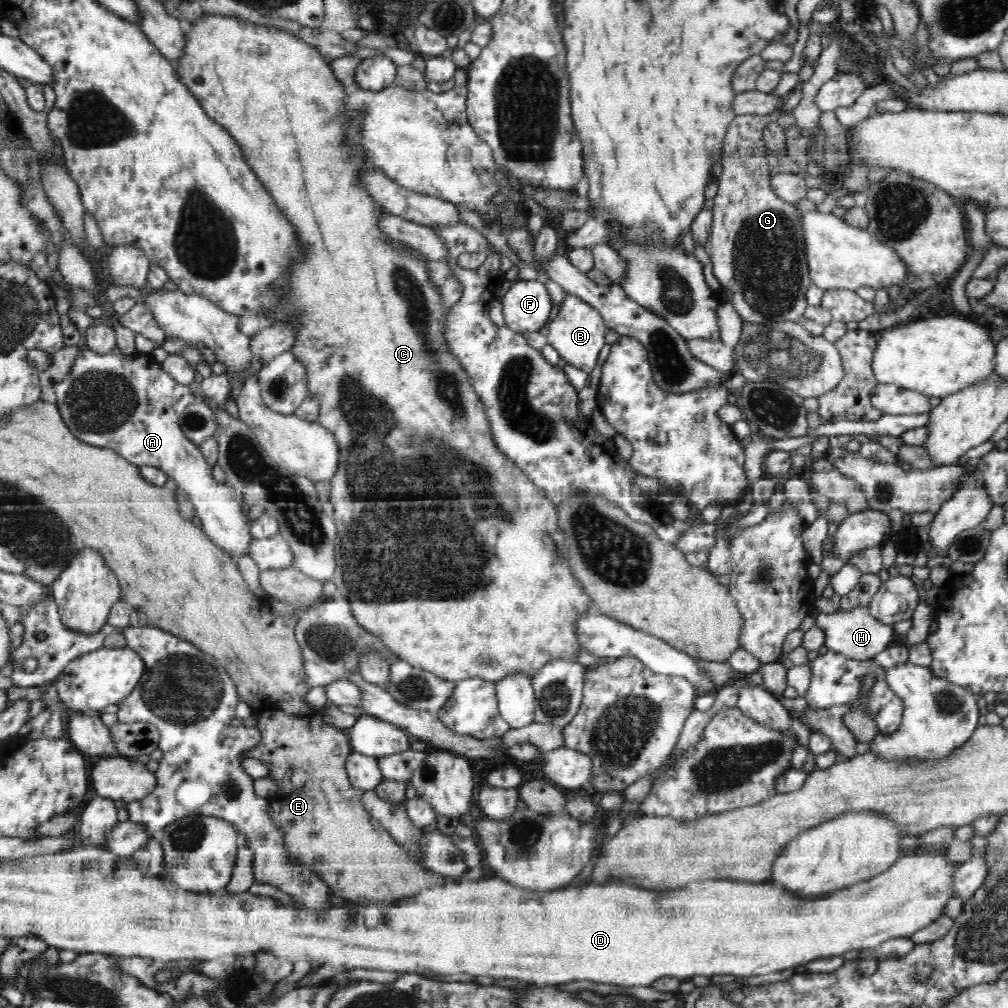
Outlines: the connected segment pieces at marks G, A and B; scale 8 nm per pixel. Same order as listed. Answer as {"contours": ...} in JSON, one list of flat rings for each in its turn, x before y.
{"contours":[[[736,115,734,120,730,123,727,128,725,136,725,142,723,144,723,156,722,156,722,173,718,177,718,189,715,197,713,198,713,222,711,224,710,240,710,256,712,264,709,266,712,281,715,282,716,286,720,288,723,293,727,293,728,302,732,304,732,307,736,309,736,313,740,315,740,319,743,322,749,322,749,324,770,324,770,322,782,322,782,321,796,321,801,322,805,319,806,309,808,309,808,301,806,298,806,292,812,284,812,279,809,275,809,266,806,258,806,250,803,244,803,232,799,228,798,219,799,212,796,209,796,204,787,203,783,201,778,195,774,194,771,190,771,178,770,178,770,166,771,164,766,163,766,158,762,155,750,155,750,148,755,148,754,142,759,140,764,132,764,128,770,124,770,117,760,115]],[[89,346,78,349,72,370,67,378,54,386,57,396,57,406,66,426,72,434,85,444,110,448,122,458,136,466,155,466,173,478,179,488,187,492,193,504,195,515,200,518,201,529,214,544,225,549,235,561,240,556,246,556,247,546,253,536,246,515,245,505,237,493,227,482,220,483,212,476,210,465,206,462,201,449,188,440,181,431,179,417,183,410,192,404,195,396,188,385,176,383,176,380,162,369,162,363,154,359,153,354,136,352,132,358,123,358,118,346,111,353,98,354]],[[567,293,566,298,562,300,562,309,548,326,547,342,560,354,563,362,572,364,590,376,596,366,600,351,606,344,607,329,602,316,596,309,581,297]]]}

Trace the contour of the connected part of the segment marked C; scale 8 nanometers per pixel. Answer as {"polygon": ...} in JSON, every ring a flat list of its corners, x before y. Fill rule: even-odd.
{"polygon":[[207,14,205,17,202,15,200,18,197,18,195,21,191,22,191,28,186,31,185,34,185,51,182,53,182,56,178,61,174,62,175,72,177,76,180,77,182,81,189,87,189,91,192,92,192,95,196,97,198,101,202,104,202,109,205,110,206,114,212,117,213,121,216,124,219,124,224,130,227,130,230,133,230,136,234,136,234,140,237,141,237,144,242,144,242,148,246,148,244,151,244,158,252,167,253,172,258,174,258,180,262,182,264,188,270,188,270,196,274,200,278,200,278,208,284,213,284,216,288,219,288,222,296,225,298,230,302,228,300,236,306,236,306,240,310,240,310,248,314,248,314,252,310,252,310,260,300,260,294,268,292,268,292,298,290,298,291,306,283,307,282,309,275,310,275,314,271,315,269,318,271,323,282,323,287,319,292,319,294,321,294,327,296,327,296,340,294,340,294,345,291,348,291,352,294,353,295,358,297,358,302,364,304,364,304,369,306,369,306,375,308,375,308,392,310,396,316,398,317,403,319,404,319,417,317,418,317,423,320,426,329,430,334,436,336,436,336,443,338,443,338,449,340,449,340,458,338,458,338,468,335,472,335,475,330,479,331,482,331,492,330,492,330,502,332,502,334,507,334,516,333,521,335,522,337,528,337,541,335,548,335,574,333,576,333,582,337,587,337,595,346,597,347,602,350,603,350,608,356,622,359,623,359,626,366,630,367,634,372,634,375,638,378,638,379,642,385,644,385,646,390,649,392,652,396,653,399,658,412,664,415,667,423,668,428,672,434,673,436,676,442,677,444,680,452,680,454,682,463,681,467,678,480,677,488,682,498,682,502,680,504,676,507,676,508,673,515,671,516,669,522,669,528,673,530,678,536,676,536,672,546,666,548,662,552,660,560,660,560,658,565,660,573,660,577,662,576,658,580,656,580,652,583,652,582,647,578,646,576,642,575,632,573,630,573,624,575,620,579,617,580,613,583,613,586,609,593,609,590,606,593,606,590,598,587,598,586,595,582,594,582,588,578,586,578,579,572,576,570,572,570,563,566,560,566,552,562,552,562,532,558,532,558,512,554,512,554,506,556,506,549,497,544,494,542,489,539,489,535,484,528,478,528,475,520,468,514,468,514,464,510,464,510,460,506,460,506,456,500,454,499,450,494,446,492,438,490,438,490,426,486,428,487,416,483,412,482,402,479,402,478,396,472,390,471,380,467,379,467,373,463,371,462,364,456,360,456,357,451,354,451,349,447,345,447,340,442,340,442,318,446,320,446,314,448,310,443,302,442,295,440,295,440,289,430,281,428,277,428,262,429,260,416,249,412,247,406,247,407,244,402,241,391,240,388,235,383,234,377,226,377,214,380,212,385,212,382,206,378,205,374,201,374,197,370,197,370,193,366,191,366,187,362,185,360,181,360,174,364,170,364,166,368,163,366,150,363,150,362,146,359,146,358,140,356,140,352,146,346,146,346,134,344,133,343,122,338,122,334,124,334,120,330,120,330,112,334,112,334,108,339,112,344,112,344,102,343,102,343,87,339,84,338,79,334,78,334,74,331,74,330,66,327,66,329,61,326,60,326,57,322,53,318,53,316,48,310,46,310,44,304,43,296,35,286,32,286,29,278,28,268,28,268,26,258,26,258,24,250,24,250,22,244,22,244,20,238,20,238,18,228,18,226,15,218,16,214,14],[356,528,358,530,358,536,356,540,352,542,342,542,344,536,350,534,350,530],[490,538,494,538,494,552,502,550,502,558,506,562,502,562,502,574,496,574,496,580,494,582,504,582,506,578,506,566,510,562,510,586,494,586,490,588,490,592,486,592,486,582,484,582,484,568,488,564,488,560,492,558,492,548,490,548]]}

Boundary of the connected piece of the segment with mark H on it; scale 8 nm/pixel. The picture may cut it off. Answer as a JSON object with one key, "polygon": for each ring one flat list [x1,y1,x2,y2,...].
{"polygon":[[856,605,849,611,836,610,830,613,817,613,815,626,820,627,826,635,825,646,830,651,839,652,857,661,869,661,884,648,888,648,896,640,893,625,880,622,870,614,868,607]]}

